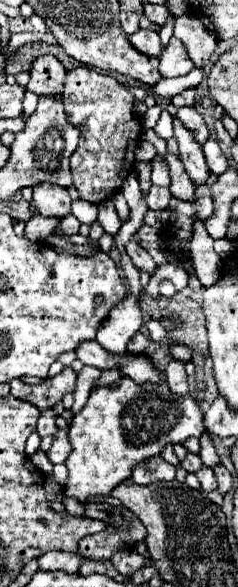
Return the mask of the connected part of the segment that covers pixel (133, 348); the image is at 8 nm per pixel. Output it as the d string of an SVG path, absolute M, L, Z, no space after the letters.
M138 332L138 334L132 336L132 340L126 344L126 350L132 352L132 354L142 354L142 352L146 350L146 346L148 346L148 338Z

